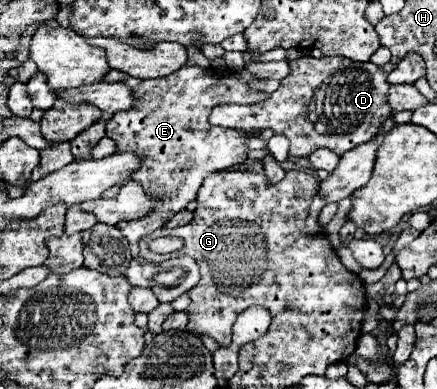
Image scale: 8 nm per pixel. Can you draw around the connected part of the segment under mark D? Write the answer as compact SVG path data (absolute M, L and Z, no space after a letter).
M301 56L289 64L291 74L281 80L279 90L275 90L267 102L253 106L221 104L211 112L209 122L213 126L243 130L249 136L259 134L263 128L271 128L275 134L283 134L291 140L289 156L307 158L319 148L327 148L337 156L343 156L345 152L371 142L383 122L391 116L391 106L387 102L387 74L395 64L389 62L385 66L375 66L373 62L353 62L343 56L321 60Z

